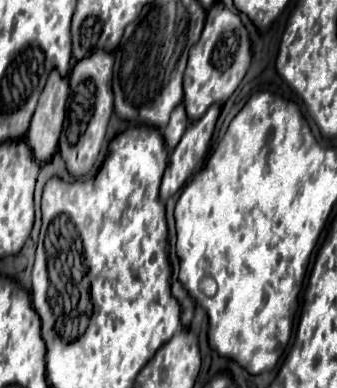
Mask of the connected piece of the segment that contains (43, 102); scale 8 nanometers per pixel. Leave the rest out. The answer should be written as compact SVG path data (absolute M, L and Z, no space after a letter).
M51 70L27 132L27 144L39 162L51 160L51 156L57 152L57 140L65 120L67 94L67 78L63 78L57 70Z

